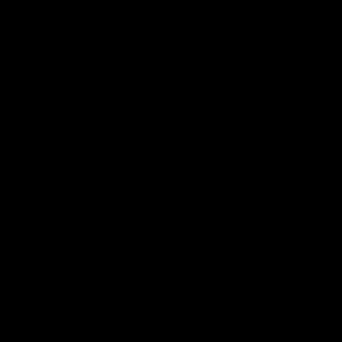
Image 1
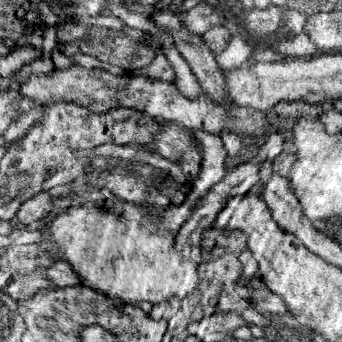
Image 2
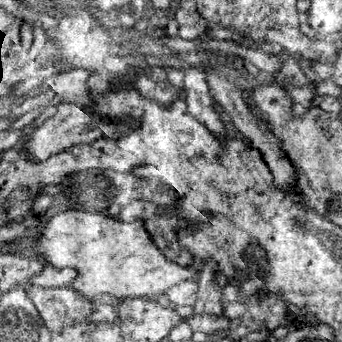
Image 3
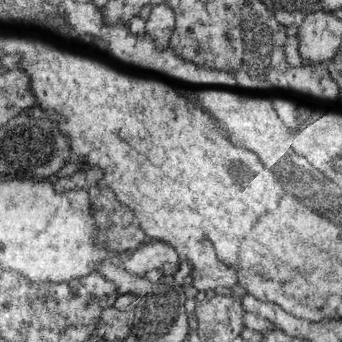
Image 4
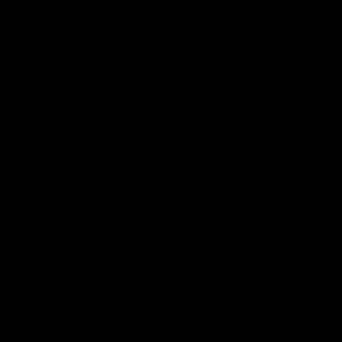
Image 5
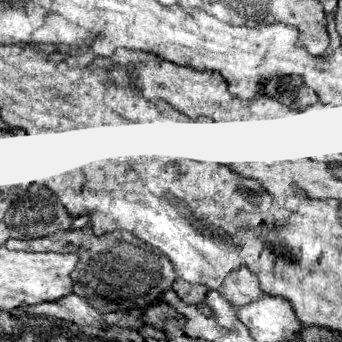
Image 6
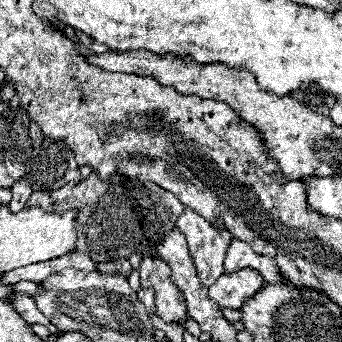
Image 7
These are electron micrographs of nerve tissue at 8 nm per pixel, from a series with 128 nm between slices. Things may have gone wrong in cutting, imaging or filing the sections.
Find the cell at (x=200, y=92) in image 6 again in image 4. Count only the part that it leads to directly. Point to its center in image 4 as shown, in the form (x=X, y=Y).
(x=327, y=134)

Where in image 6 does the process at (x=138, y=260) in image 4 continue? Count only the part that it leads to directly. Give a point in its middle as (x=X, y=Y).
(x=239, y=288)

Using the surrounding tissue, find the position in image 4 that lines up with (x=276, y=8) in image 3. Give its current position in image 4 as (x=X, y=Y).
(x=252, y=30)

